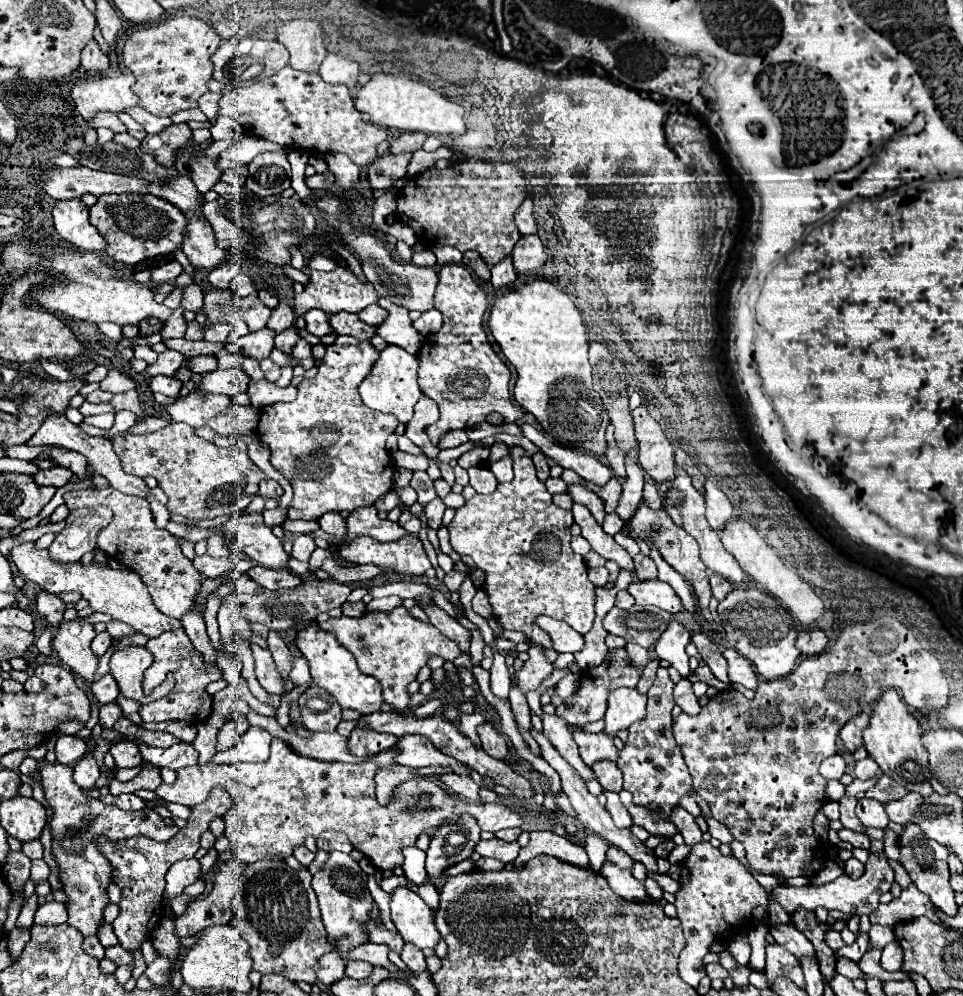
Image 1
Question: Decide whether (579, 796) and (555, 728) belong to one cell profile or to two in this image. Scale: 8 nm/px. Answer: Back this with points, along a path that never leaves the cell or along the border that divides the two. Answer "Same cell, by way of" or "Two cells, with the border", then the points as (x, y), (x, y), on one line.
Two cells, with the border (543, 733), (552, 743), (552, 746), (560, 753), (560, 756), (587, 783)

